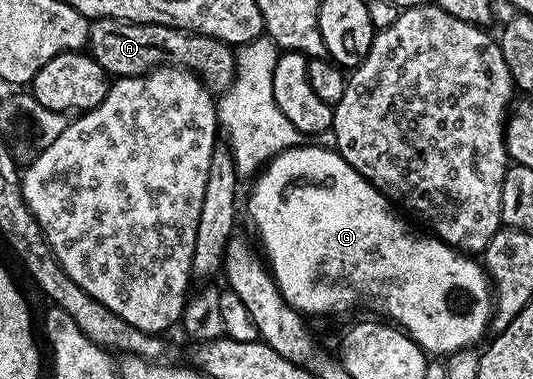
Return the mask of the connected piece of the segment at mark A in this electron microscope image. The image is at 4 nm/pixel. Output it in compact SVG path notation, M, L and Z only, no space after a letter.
M93 19L88 29L87 50L112 77L147 75L158 67L178 67L200 77L213 93L223 93L231 85L236 69L233 48L223 39L211 39L190 31L179 31L161 23L133 23L126 19Z

